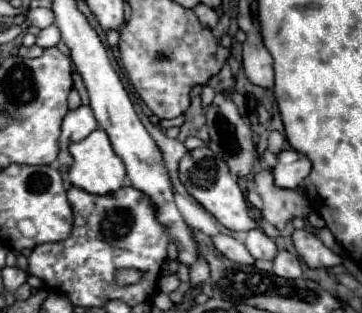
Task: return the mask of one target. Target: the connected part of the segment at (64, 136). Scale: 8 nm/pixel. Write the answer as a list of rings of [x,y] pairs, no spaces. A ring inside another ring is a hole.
[[[79,106],[71,112],[67,112],[67,116],[63,118],[63,126],[61,126],[61,138],[59,138],[59,144],[61,144],[61,152],[59,152],[59,164],[61,164],[61,170],[65,172],[71,164],[71,156],[67,152],[67,146],[71,142],[77,142],[77,140],[83,140],[85,136],[89,136],[93,130],[97,128],[97,120],[91,112],[89,106]]]

